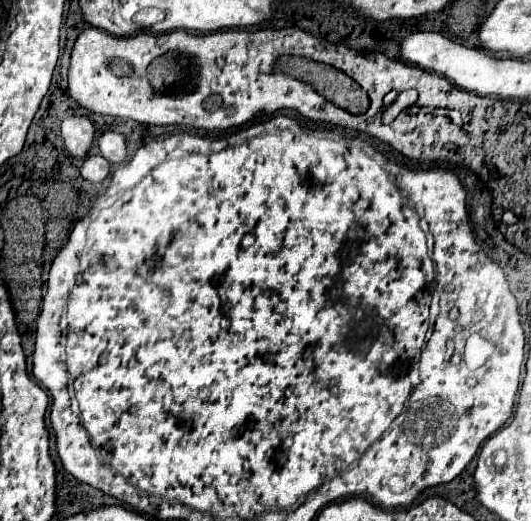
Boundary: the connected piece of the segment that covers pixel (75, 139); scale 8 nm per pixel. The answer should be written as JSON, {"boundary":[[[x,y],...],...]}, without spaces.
{"boundary":[[[67,116],[61,122],[61,136],[69,154],[75,158],[85,158],[93,144],[95,128],[85,116]]]}

